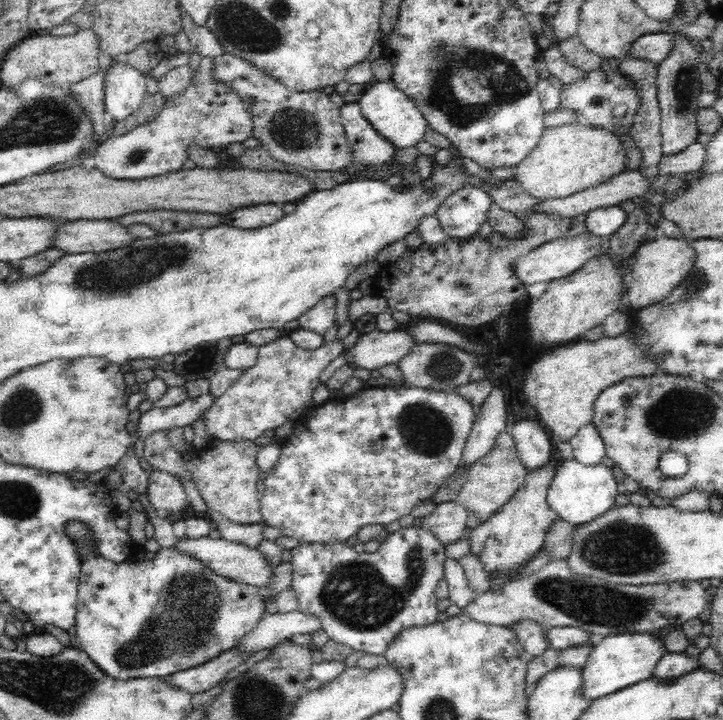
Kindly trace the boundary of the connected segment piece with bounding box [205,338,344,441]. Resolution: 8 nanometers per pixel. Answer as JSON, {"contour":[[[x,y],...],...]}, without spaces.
{"contour":[[[290,338],[259,346],[256,363],[217,398],[205,414],[207,432],[213,438],[227,441],[253,440],[265,430],[275,430],[286,420],[295,418],[320,384],[320,374],[340,353],[343,342],[337,339],[316,350],[294,345]]]}

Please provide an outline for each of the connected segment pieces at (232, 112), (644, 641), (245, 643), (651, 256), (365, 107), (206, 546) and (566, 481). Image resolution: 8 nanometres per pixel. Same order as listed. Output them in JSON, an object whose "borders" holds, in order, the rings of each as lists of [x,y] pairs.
{"borders":[[[[202,58],[190,87],[183,94],[165,100],[165,107],[154,120],[100,143],[94,155],[95,168],[116,180],[151,179],[180,170],[188,159],[188,145],[197,144],[221,152],[229,144],[250,138],[254,127],[249,106],[230,85],[212,79],[212,68],[214,60]]],[[[614,633],[599,638],[582,667],[584,697],[596,700],[648,680],[653,676],[656,664],[666,653],[664,641],[654,633]]],[[[298,610],[287,614],[266,613],[262,621],[258,622],[244,638],[240,638],[236,647],[242,653],[251,656],[259,650],[272,648],[285,639],[290,639],[294,634],[312,635],[319,628],[320,621],[316,616]]],[[[654,238],[643,240],[635,252],[634,266],[629,271],[627,306],[629,310],[636,310],[662,302],[672,290],[689,278],[697,254],[687,243],[686,238]]],[[[392,80],[389,82],[374,81],[368,84],[360,95],[362,98],[358,100],[358,104],[362,115],[382,139],[389,140],[395,148],[410,148],[422,141],[428,130],[428,123],[414,105],[414,101],[402,91],[398,91],[398,87],[392,83]]],[[[186,536],[172,548],[181,552],[181,554],[187,554],[187,556],[200,560],[219,576],[230,578],[240,583],[247,583],[256,588],[274,583],[274,567],[266,561],[266,558],[263,558],[262,552],[259,552],[257,548],[249,548],[225,539],[212,539],[209,537],[192,539],[186,538]]],[[[572,459],[565,460],[556,468],[546,501],[550,508],[558,513],[558,517],[577,526],[602,516],[614,507],[618,494],[617,480],[612,469],[601,462],[594,466],[586,466]]]]}

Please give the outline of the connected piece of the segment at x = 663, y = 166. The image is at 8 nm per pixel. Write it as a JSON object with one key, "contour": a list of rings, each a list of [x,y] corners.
{"contour":[[[694,142],[682,152],[670,156],[662,155],[658,165],[661,176],[680,175],[699,170],[706,154],[705,145]]]}

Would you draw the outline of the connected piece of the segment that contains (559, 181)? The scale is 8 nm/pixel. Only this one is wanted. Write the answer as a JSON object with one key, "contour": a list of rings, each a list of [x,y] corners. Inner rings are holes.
{"contour":[[[576,123],[546,129],[538,146],[526,158],[523,158],[520,164],[517,164],[515,179],[522,185],[526,195],[544,201],[547,199],[566,199],[568,196],[573,196],[588,188],[599,186],[610,180],[612,176],[626,170],[628,170],[626,168],[626,152],[624,152],[618,135],[611,131]]]}

